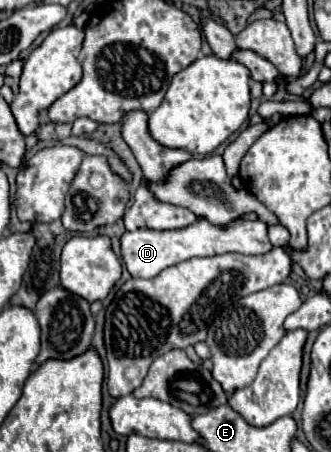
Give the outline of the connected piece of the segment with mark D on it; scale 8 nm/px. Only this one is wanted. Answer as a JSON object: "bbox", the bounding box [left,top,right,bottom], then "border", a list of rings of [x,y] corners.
{"bbox":[120,220,272,278],"border":[[[208,220],[194,222],[180,230],[134,230],[124,232],[120,236],[120,258],[134,278],[154,278],[162,270],[176,266],[190,258],[204,258],[204,256],[216,256],[226,252],[238,252],[238,254],[266,254],[272,250],[272,244],[268,240],[268,226],[262,220],[250,222],[250,220],[234,220],[234,224],[228,224],[228,228],[218,228],[210,224]]]}

